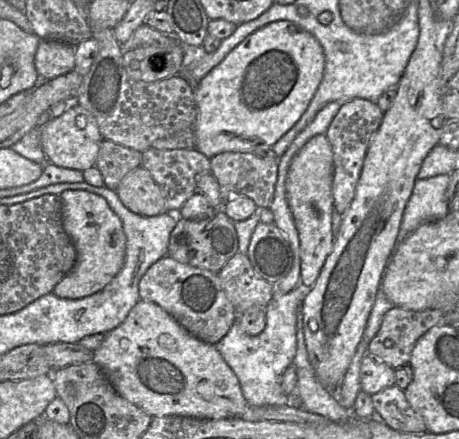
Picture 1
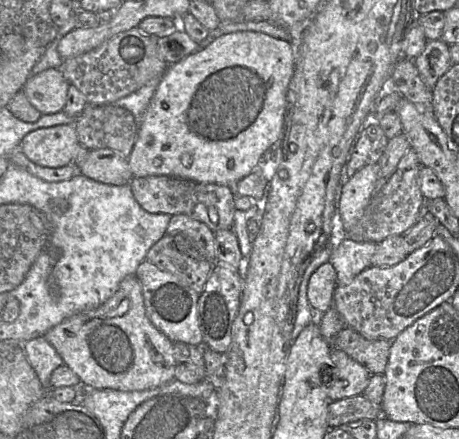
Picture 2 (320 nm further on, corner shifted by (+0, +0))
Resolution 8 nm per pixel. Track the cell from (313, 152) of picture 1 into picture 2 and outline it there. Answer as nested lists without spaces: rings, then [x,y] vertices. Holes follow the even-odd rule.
[[[329,261],[321,264],[312,273],[308,281],[307,297],[316,315],[324,314],[333,305],[337,286],[337,273]]]

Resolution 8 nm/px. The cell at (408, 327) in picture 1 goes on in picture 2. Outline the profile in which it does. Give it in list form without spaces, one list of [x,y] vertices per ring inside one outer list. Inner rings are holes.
[[[344,327],[334,338],[333,348],[348,354],[363,365],[372,375],[384,374],[391,348],[391,341],[370,340],[354,329]]]

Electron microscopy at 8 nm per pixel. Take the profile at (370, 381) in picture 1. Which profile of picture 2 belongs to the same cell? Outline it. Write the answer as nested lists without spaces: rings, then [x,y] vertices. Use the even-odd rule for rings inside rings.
[[[331,348],[330,359],[337,368],[337,379],[325,387],[328,399],[336,401],[361,395],[372,374],[341,350]]]

